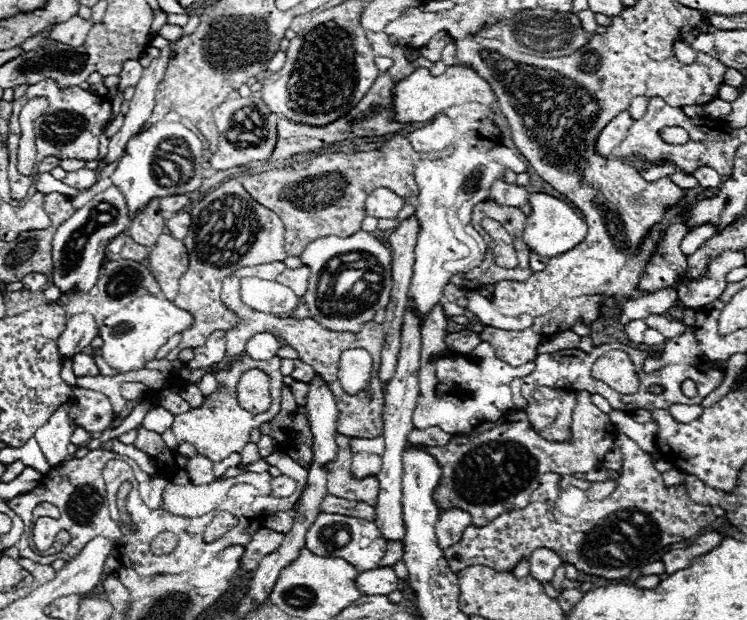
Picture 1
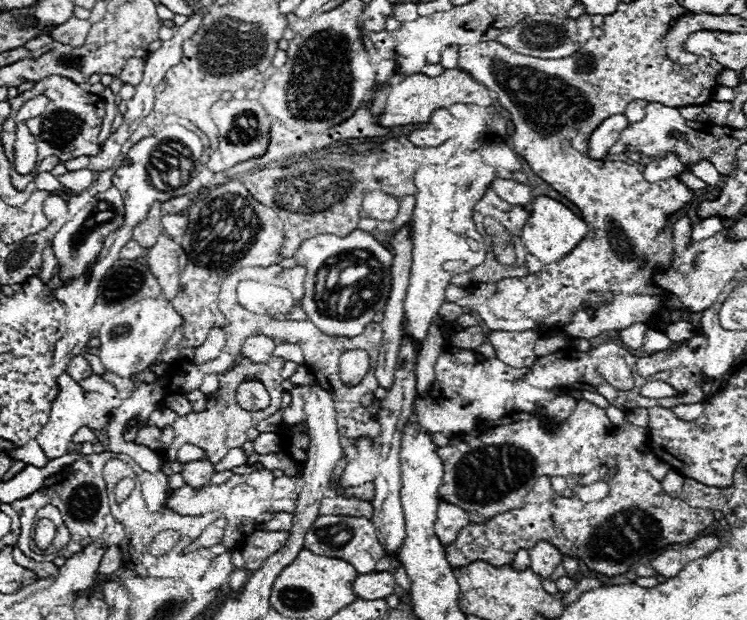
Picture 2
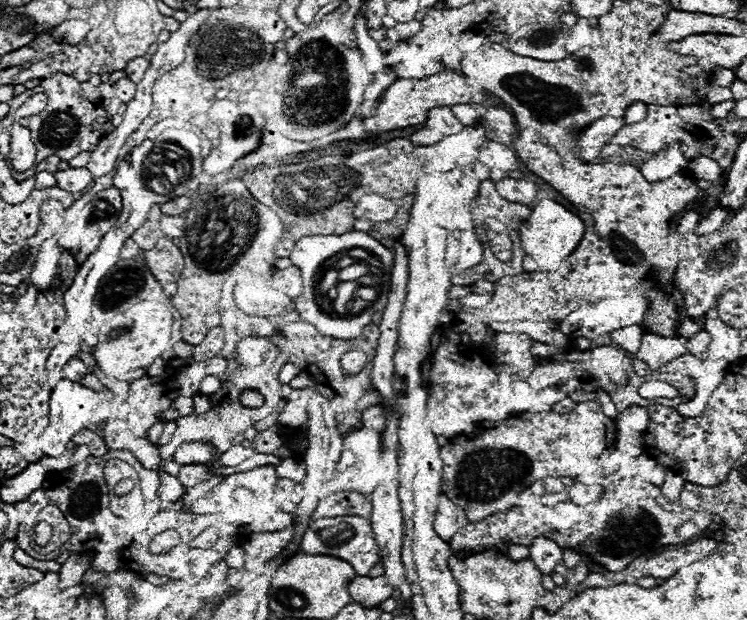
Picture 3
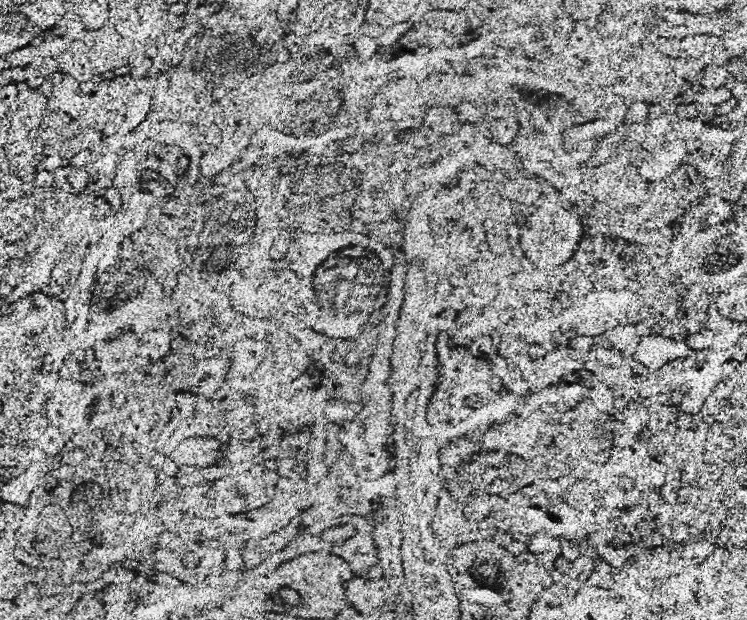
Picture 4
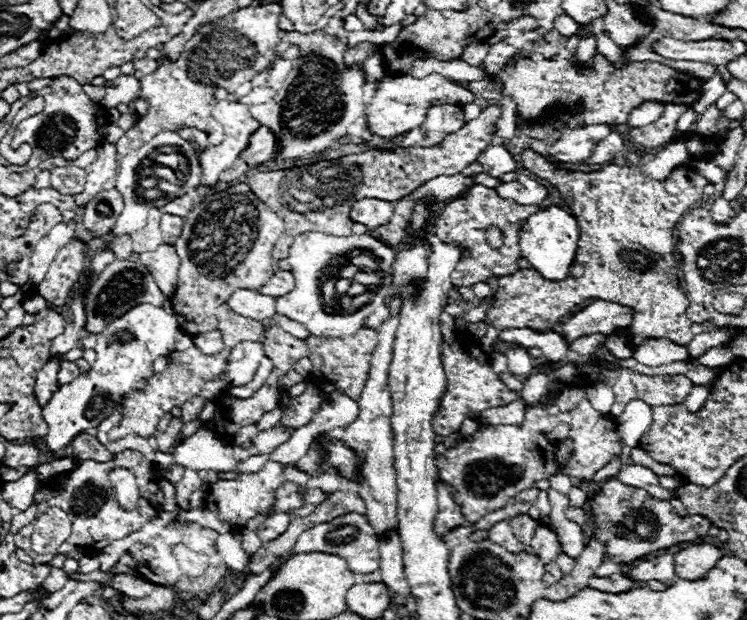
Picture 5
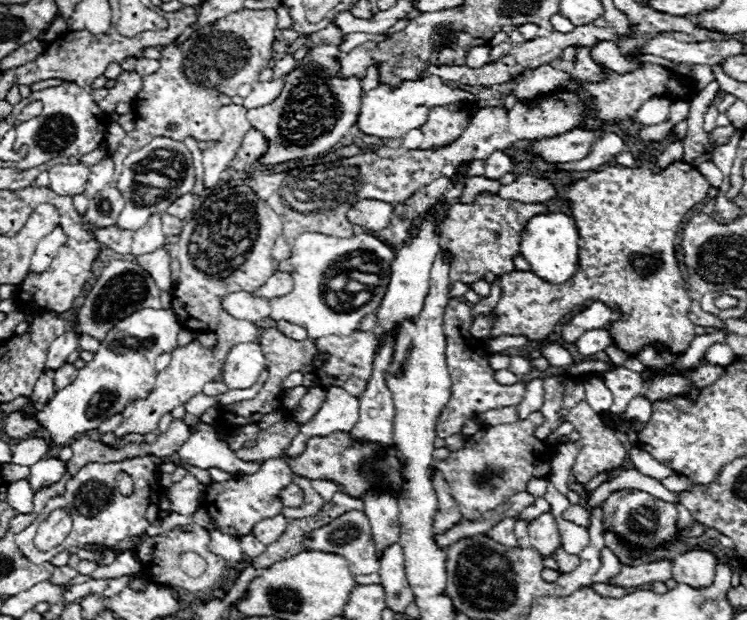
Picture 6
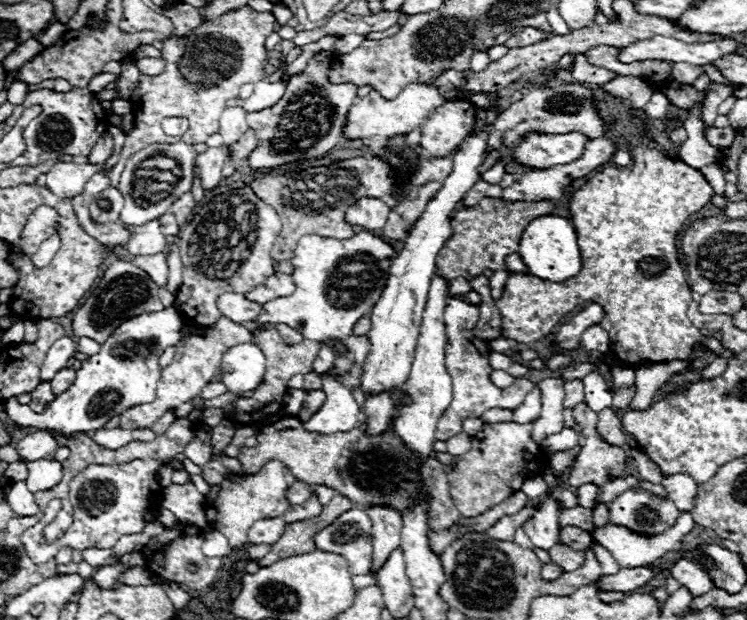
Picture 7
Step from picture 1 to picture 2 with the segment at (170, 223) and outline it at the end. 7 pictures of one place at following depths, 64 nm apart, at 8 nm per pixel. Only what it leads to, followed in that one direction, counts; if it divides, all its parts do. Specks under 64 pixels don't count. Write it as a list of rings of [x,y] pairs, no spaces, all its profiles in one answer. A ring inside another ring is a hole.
[[[168,214],[168,216],[162,218],[162,228],[164,228],[164,232],[166,232],[168,236],[172,236],[172,238],[184,236],[186,226],[188,226],[188,218],[186,218],[186,216]]]

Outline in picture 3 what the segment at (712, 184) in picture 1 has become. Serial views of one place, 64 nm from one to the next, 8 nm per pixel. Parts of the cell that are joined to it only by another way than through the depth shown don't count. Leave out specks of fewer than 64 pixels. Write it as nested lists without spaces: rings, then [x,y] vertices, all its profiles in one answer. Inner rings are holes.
[[[706,156],[688,162],[688,172],[698,180],[708,180],[708,182],[714,182],[716,178],[722,176],[720,166],[712,158],[706,158]]]

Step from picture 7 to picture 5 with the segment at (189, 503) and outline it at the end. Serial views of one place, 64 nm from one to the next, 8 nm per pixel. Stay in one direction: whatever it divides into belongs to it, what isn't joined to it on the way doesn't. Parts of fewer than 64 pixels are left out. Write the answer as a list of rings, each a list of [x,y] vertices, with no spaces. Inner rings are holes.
[[[186,468],[184,470],[184,476],[178,484],[174,484],[174,492],[176,492],[176,504],[180,510],[188,510],[188,500],[190,500],[190,494],[194,490],[198,490],[202,486],[202,480],[200,476],[196,474],[196,470],[192,468]]]

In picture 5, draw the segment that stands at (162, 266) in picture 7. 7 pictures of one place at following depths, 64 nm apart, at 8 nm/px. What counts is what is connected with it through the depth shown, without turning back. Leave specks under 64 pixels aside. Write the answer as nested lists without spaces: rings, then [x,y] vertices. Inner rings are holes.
[[[162,244],[154,252],[140,254],[140,262],[152,272],[152,276],[156,278],[160,290],[166,296],[170,296],[176,288],[178,266],[180,266],[180,258],[178,258],[176,250],[170,244]]]

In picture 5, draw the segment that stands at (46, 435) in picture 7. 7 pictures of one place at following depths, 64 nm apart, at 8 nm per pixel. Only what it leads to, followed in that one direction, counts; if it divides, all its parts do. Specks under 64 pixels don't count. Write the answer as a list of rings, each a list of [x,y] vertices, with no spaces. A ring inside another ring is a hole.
[[[20,442],[20,444],[6,444],[6,456],[4,456],[4,464],[12,466],[12,468],[32,468],[38,464],[38,446],[34,442]]]

